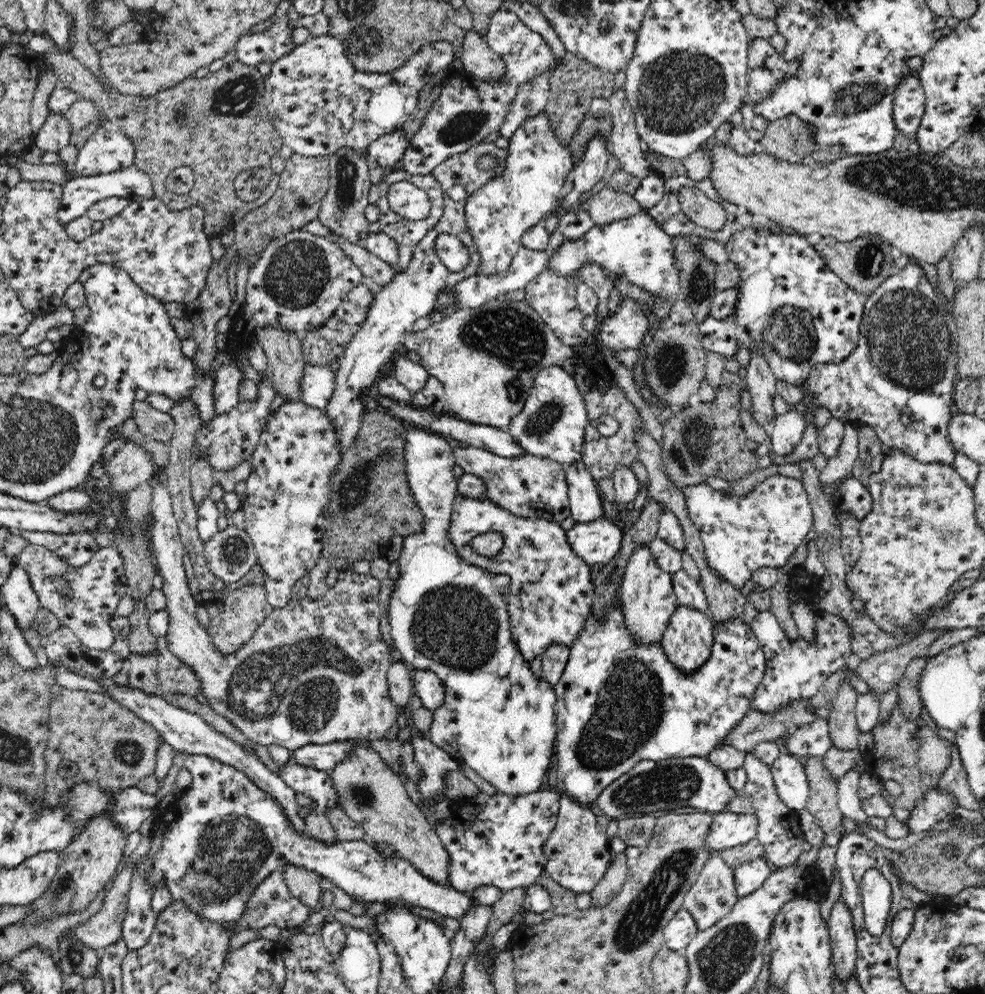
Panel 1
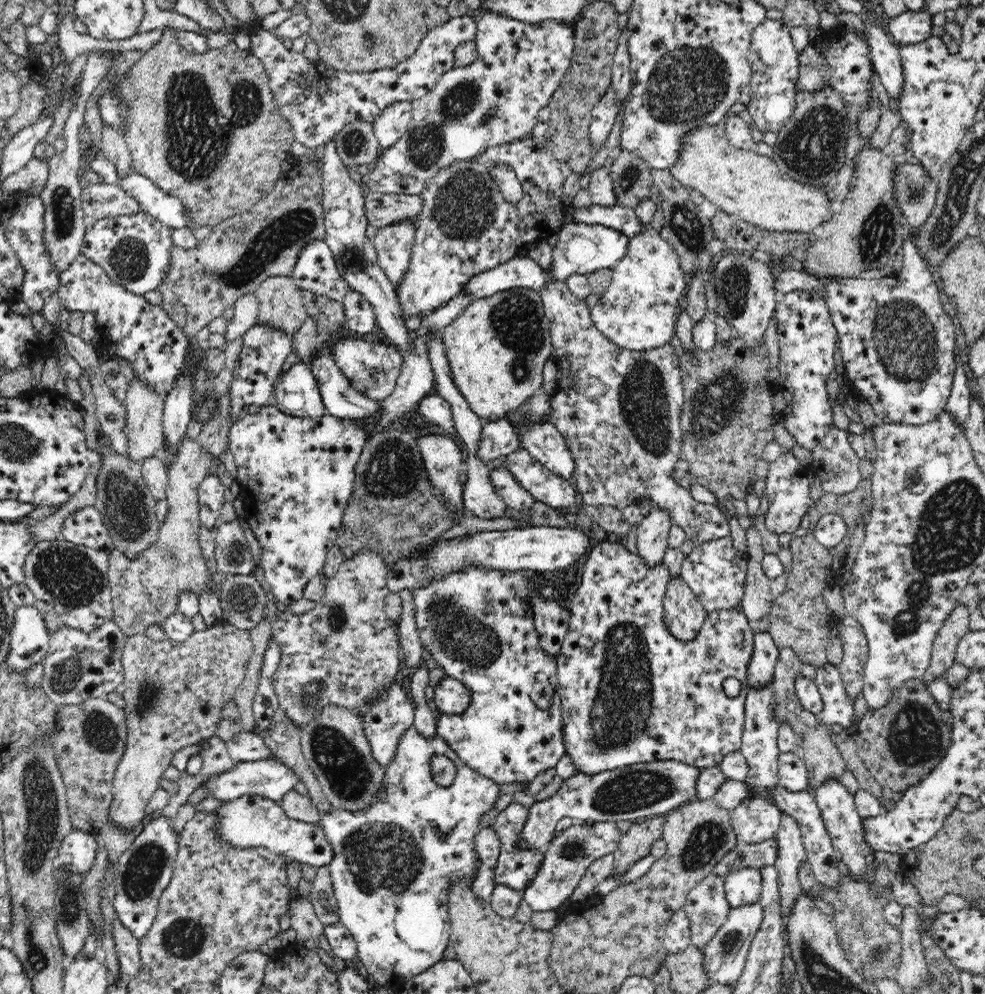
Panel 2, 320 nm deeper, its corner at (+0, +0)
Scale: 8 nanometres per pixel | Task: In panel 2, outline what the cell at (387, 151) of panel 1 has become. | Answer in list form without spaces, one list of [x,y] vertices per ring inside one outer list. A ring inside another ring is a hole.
[[[400,100],[380,112],[373,122],[373,129],[382,149],[392,146],[407,133],[414,106],[411,101]]]

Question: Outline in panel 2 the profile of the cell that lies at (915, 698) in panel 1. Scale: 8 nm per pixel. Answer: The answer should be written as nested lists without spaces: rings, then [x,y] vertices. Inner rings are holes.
[[[960,605],[951,612],[938,631],[933,642],[930,666],[922,678],[927,684],[932,682],[936,676],[944,674],[954,664],[956,646],[958,646],[960,638],[969,630],[968,613],[969,610]]]

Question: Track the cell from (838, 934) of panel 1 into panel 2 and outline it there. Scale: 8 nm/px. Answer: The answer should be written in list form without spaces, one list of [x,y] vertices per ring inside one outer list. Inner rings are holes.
[[[776,784],[772,790],[770,790],[770,796],[768,796],[772,802],[784,813],[790,815],[793,819],[797,820],[800,830],[802,831],[802,838],[806,849],[806,856],[814,875],[816,875],[816,881],[818,884],[827,888],[836,887],[841,881],[841,872],[838,869],[838,860],[834,857],[833,842],[830,835],[826,832],[820,809],[816,805],[816,799],[807,791],[790,792],[787,788]]]

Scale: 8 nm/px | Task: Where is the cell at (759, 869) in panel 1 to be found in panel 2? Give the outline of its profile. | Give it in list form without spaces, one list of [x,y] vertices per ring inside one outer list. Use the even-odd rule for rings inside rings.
[[[742,868],[723,877],[725,896],[731,909],[757,903],[763,882],[759,869]]]

